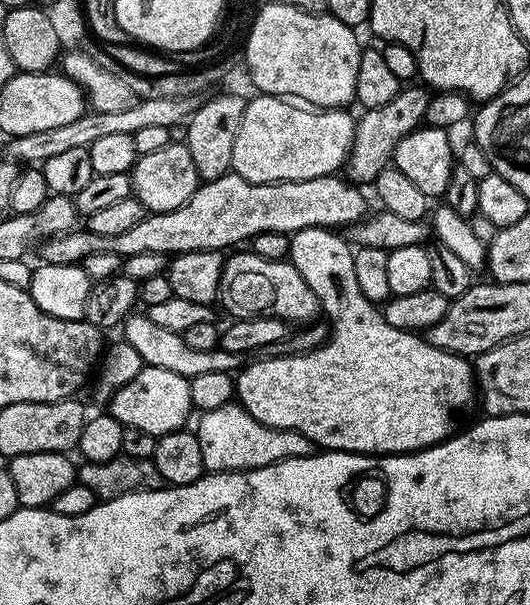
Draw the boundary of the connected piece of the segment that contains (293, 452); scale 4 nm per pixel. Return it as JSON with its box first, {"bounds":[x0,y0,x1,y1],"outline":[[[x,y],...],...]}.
{"bounds":[195,401,314,471],"outline":[[[235,401],[203,413],[202,424],[195,435],[198,445],[202,447],[205,471],[253,470],[281,462],[283,458],[301,458],[313,453],[314,444],[306,435],[262,424],[254,420],[254,416],[250,416],[243,404]]]}

